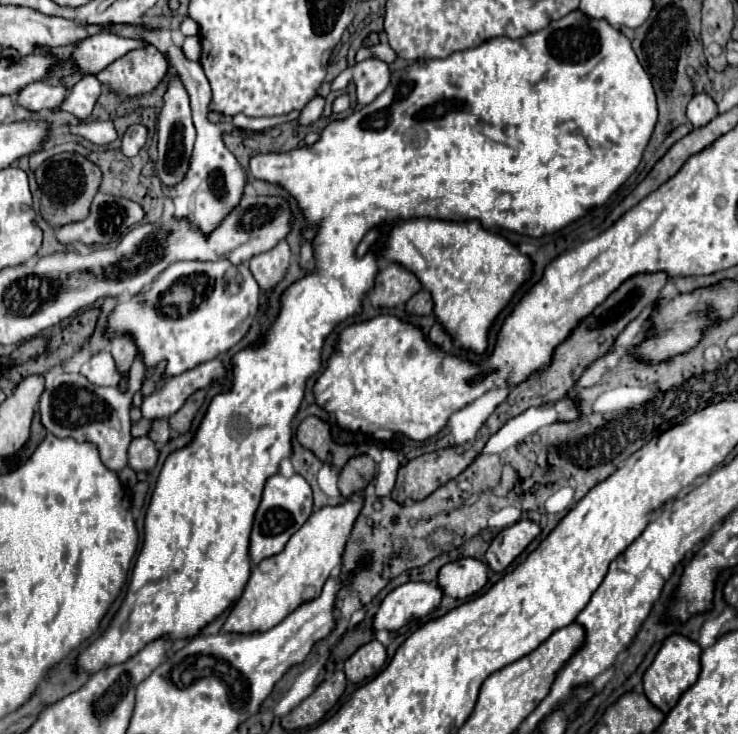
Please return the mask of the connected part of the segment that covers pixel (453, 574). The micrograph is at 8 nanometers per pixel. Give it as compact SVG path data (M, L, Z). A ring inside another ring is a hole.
M467 557L447 563L439 571L437 583L443 587L445 595L465 599L479 593L485 587L485 583L489 581L489 571L491 569L483 559Z

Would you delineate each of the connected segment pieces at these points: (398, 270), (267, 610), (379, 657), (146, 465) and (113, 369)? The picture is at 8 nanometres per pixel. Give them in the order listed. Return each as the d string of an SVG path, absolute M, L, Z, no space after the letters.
M389 263L375 277L373 289L367 293L373 307L395 307L407 303L421 289L419 279L397 263Z
M363 497L355 501L347 499L347 503L337 507L321 507L319 511L313 511L305 525L287 541L281 553L265 557L263 561L251 567L249 583L241 599L231 609L221 631L233 631L243 635L269 631L271 627L279 625L289 613L293 613L299 605L319 597L333 569L341 565L343 545L351 533L351 525L355 523L361 507Z
M373 639L367 645L359 647L347 661L345 661L345 675L353 683L361 683L363 679L377 675L387 661L385 647Z
M149 437L133 439L129 445L129 467L139 473L149 473L157 463L157 447Z
M111 353L93 355L87 363L81 365L81 375L85 375L93 385L99 387L119 387L121 381L121 373Z

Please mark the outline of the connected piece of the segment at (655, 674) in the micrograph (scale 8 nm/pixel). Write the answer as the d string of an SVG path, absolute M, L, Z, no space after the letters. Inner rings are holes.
M671 635L663 643L663 647L657 653L655 661L651 663L651 667L645 671L645 675L643 675L645 695L663 713L669 713L677 705L677 701L681 699L681 695L697 681L699 671L701 671L701 667L699 667L699 655L701 655L701 647L695 641L691 641L685 635Z

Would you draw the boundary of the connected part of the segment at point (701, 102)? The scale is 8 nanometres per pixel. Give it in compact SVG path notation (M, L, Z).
M707 93L695 95L687 105L687 119L693 123L693 127L703 127L717 115L719 115L717 105Z

